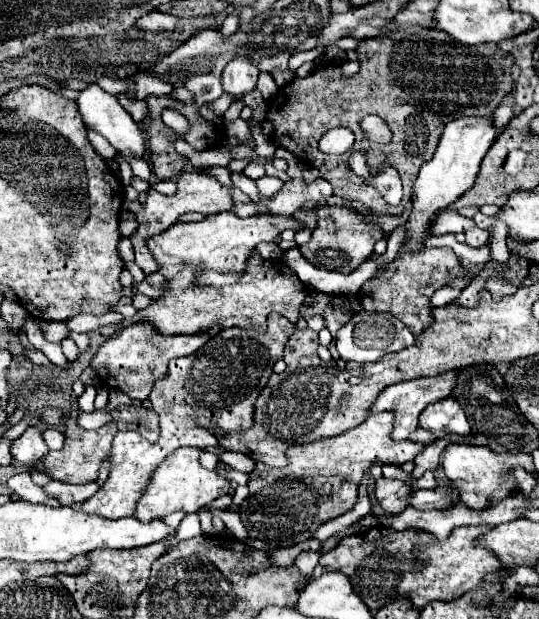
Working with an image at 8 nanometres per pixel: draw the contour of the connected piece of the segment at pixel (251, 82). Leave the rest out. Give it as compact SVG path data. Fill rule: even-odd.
M235 57L221 75L221 85L223 91L231 95L233 101L243 99L247 93L251 93L257 85L257 77L259 77L259 69L253 67L249 63L249 59L245 57Z

